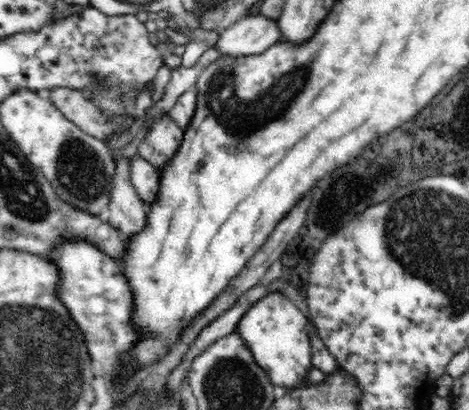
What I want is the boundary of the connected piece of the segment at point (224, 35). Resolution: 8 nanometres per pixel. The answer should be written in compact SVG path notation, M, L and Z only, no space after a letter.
M250 14L220 32L217 47L220 55L243 57L262 54L272 43L281 40L279 22L262 14Z

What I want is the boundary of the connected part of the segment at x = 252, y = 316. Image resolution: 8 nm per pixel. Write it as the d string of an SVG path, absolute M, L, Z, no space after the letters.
M279 289L255 302L240 318L235 332L242 337L256 363L268 374L272 385L296 390L308 386L305 377L309 369L314 368L307 324L306 316Z

